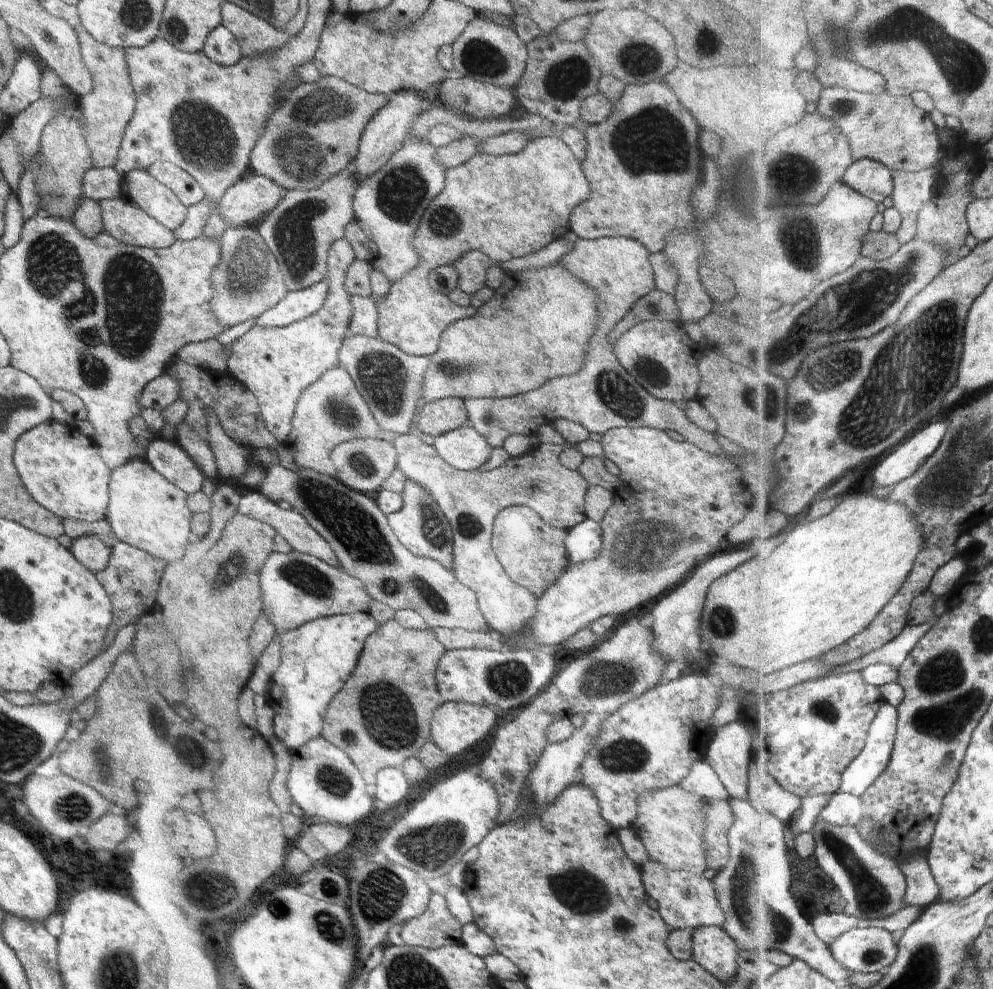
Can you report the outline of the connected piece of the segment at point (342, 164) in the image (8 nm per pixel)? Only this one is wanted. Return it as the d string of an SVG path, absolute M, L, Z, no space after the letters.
M321 77L313 83L300 83L278 104L265 124L263 135L251 150L251 172L264 175L279 184L284 191L304 190L320 186L332 175L350 167L357 155L358 143L369 120L388 102L386 95L373 95L345 80Z

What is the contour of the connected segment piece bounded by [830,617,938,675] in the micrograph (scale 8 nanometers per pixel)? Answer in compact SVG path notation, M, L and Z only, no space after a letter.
M934 617L921 625L910 625L906 627L906 630L891 643L884 645L880 649L876 649L872 654L868 654L868 656L864 656L862 661L856 660L856 662L852 662L852 664L839 666L839 668L830 675L864 670L864 668L876 663L889 664L899 670L906 660L908 660L910 654L914 652L920 640L933 629L936 620L938 620L938 618Z

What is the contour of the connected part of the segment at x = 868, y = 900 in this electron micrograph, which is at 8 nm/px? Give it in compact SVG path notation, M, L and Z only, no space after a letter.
M820 821L812 833L817 840L815 856L819 866L832 876L832 880L846 898L848 916L866 919L868 922L885 923L886 918L909 907L909 880L901 864L867 841L856 827L837 827Z

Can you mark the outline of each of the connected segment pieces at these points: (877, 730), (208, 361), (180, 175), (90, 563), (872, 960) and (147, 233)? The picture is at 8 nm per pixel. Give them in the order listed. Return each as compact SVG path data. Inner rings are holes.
M886 702L881 708L881 711L876 716L874 724L870 726L870 734L866 740L866 748L862 750L862 754L849 766L845 772L843 785L841 790L847 793L852 793L862 797L884 776L889 770L890 763L893 762L893 754L897 748L897 738L900 727L900 708Z
M210 339L183 346L176 357L180 357L186 364L209 371L224 371L227 370L227 356L223 348L216 339Z
M168 161L151 164L147 171L158 182L165 184L181 200L185 207L197 205L205 197L202 187L184 169Z
M96 535L75 538L69 549L75 559L93 573L106 568L110 560L111 548Z
M881 926L856 927L831 947L838 960L853 973L885 972L900 954L899 936Z
M122 197L101 200L99 205L103 230L118 242L135 247L163 249L176 240L169 228Z

